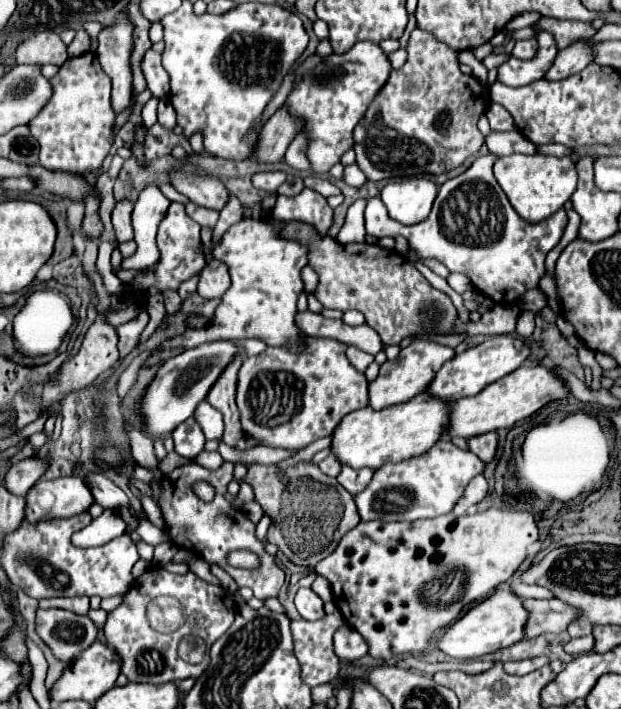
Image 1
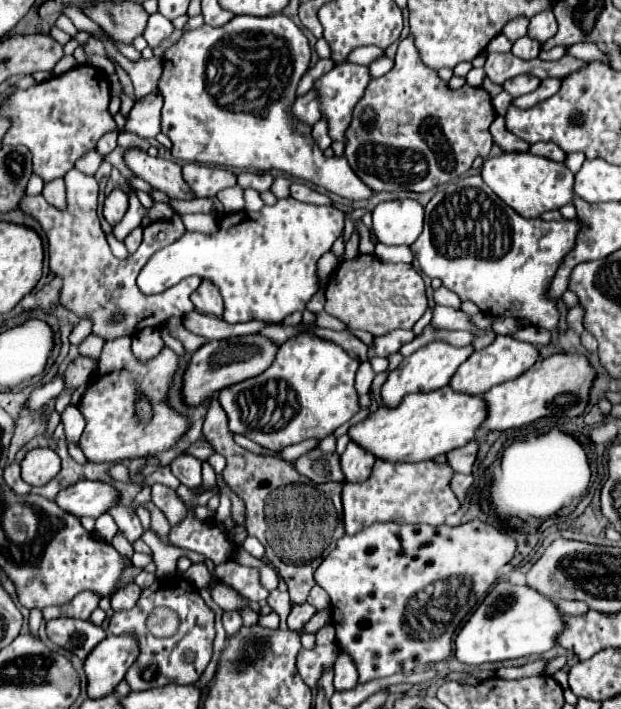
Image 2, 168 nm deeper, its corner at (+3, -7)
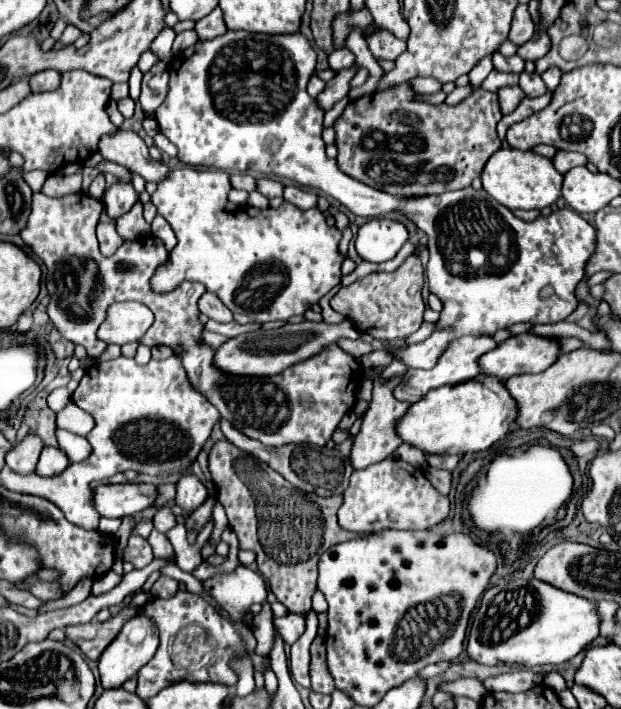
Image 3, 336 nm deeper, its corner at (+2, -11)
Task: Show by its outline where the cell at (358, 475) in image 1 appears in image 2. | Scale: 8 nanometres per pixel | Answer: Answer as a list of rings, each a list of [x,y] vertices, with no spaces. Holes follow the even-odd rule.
[[[350,442],[346,446],[346,452],[340,456],[340,466],[344,472],[344,482],[352,482],[358,484],[362,480],[366,480],[372,472],[374,466],[374,456],[370,456],[368,452],[362,452],[362,448],[358,448],[358,444]]]

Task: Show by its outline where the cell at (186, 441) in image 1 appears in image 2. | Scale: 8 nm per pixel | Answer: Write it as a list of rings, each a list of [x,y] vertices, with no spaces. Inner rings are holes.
[[[182,452],[178,454],[172,464],[170,464],[174,476],[188,488],[194,488],[198,484],[202,484],[202,460],[198,460],[196,456]]]

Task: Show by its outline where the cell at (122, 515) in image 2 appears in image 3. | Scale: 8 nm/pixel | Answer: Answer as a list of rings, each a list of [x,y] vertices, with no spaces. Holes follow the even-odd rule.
[[[129,536],[129,542],[123,550],[123,560],[131,562],[135,568],[145,568],[153,560],[149,542],[141,536]]]

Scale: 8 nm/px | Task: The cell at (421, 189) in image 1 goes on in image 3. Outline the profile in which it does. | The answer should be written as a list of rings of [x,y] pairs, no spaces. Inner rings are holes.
[[[373,218],[359,226],[355,250],[365,262],[381,264],[393,260],[407,242],[407,228],[389,218]]]

